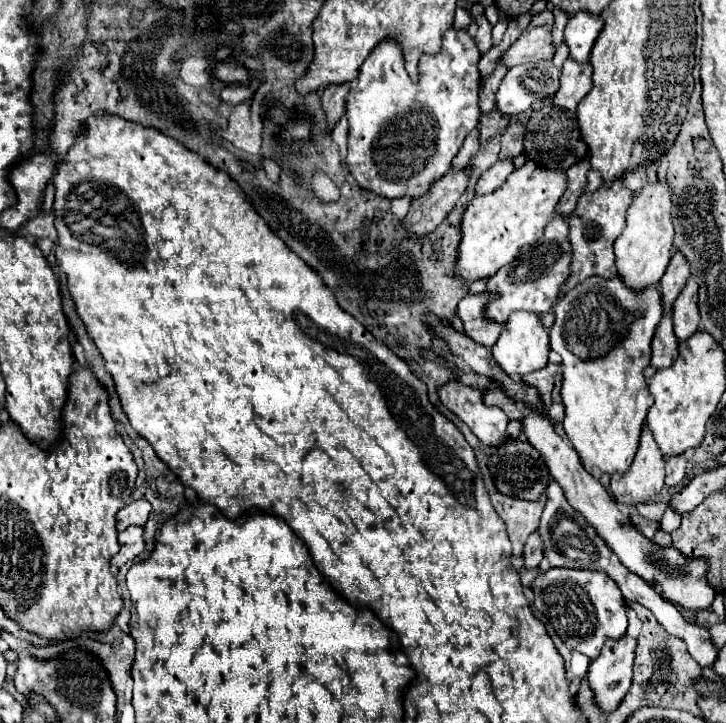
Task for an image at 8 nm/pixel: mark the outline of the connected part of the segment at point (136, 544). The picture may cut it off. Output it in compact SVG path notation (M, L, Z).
M126 528L126 532L118 534L120 552L112 558L114 568L122 568L126 562L140 556L146 548L144 544L144 528Z

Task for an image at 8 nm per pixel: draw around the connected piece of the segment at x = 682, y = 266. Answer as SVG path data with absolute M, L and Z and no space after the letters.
M676 250L662 280L660 280L660 288L662 288L662 296L664 296L664 312L672 310L672 302L676 300L676 296L684 288L688 276L690 276L690 264L682 256L682 252Z

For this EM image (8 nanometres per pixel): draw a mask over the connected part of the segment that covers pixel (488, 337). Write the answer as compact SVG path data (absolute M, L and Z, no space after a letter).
M492 292L468 294L458 304L458 316L464 322L466 336L470 336L474 342L478 342L482 346L494 346L504 328L504 324L490 322L484 318L484 310L494 298L496 296Z

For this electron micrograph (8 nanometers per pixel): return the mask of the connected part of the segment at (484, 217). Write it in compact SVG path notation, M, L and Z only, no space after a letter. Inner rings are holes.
M530 160L514 170L496 192L476 196L462 218L462 240L456 264L458 276L470 282L490 278L518 256L520 246L534 244L542 236L544 226L554 218L556 204L566 186L564 170L550 170Z

